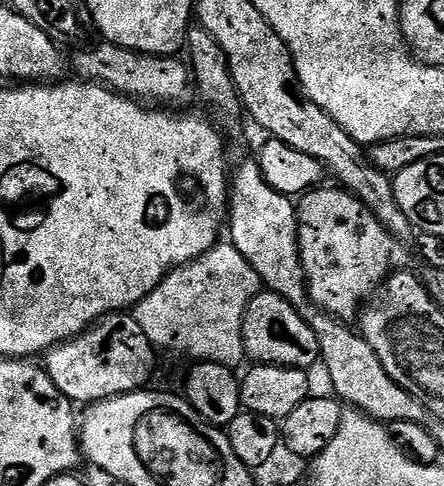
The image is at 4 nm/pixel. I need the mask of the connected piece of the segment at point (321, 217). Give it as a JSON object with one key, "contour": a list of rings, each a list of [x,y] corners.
{"contour":[[[319,187],[302,194],[297,202],[298,246],[306,289],[322,312],[350,323],[381,290],[386,278],[407,268],[407,246],[382,226],[360,199],[341,187]]]}

